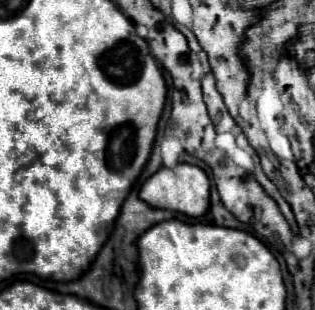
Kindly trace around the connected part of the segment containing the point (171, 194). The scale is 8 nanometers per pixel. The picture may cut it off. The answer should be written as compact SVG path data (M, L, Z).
M177 164L173 168L161 166L139 190L139 198L153 208L165 208L173 212L183 212L187 216L201 216L209 208L209 178L207 174L193 164Z

